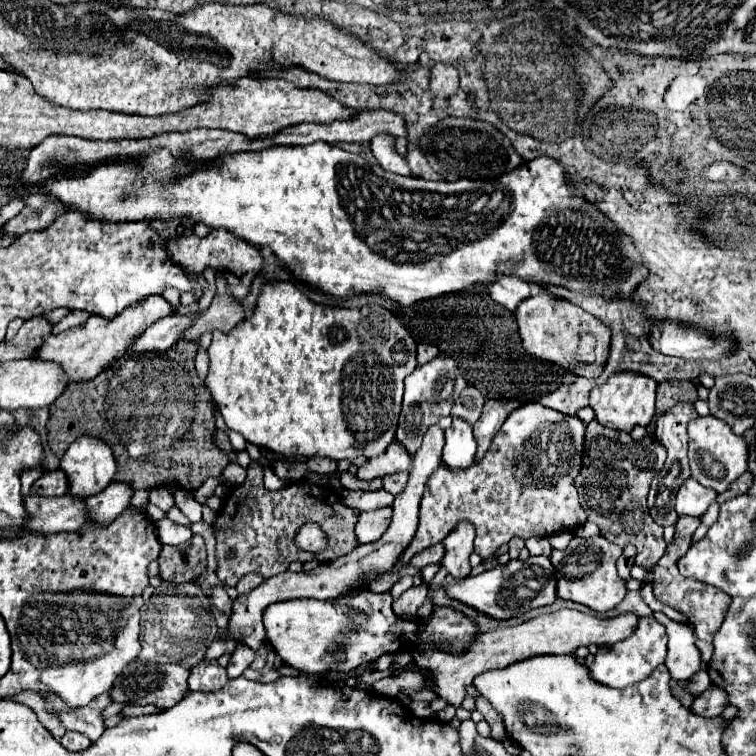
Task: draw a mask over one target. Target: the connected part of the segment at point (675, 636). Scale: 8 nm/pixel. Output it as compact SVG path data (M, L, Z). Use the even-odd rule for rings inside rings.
M654 612L654 617L667 627L669 653L665 665L675 681L689 681L697 671L705 667L701 651L695 647L695 631L687 623L677 623L663 612Z

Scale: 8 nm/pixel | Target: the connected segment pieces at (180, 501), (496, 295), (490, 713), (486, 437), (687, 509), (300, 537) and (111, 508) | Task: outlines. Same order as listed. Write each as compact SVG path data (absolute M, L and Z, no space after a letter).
M179 489L175 491L175 503L177 507L181 509L183 515L189 517L189 521L201 521L201 505L193 499L191 491L185 491L185 489Z
M495 275L495 281L487 287L487 291L499 305L515 311L517 305L531 295L531 283L513 275Z
M479 697L479 699L477 699L477 711L481 711L481 713L484 715L484 719L490 725L492 738L503 742L504 739L502 738L503 736L506 736L503 720L498 713L493 711L493 707L491 707L489 701L484 698L483 702L483 697Z
M487 399L485 401L483 413L481 413L479 421L473 425L473 435L475 435L475 441L477 441L475 459L485 455L495 433L501 427L501 423L507 419L507 415L513 409L517 409L517 405L521 405L521 401L503 401L503 399Z
M689 477L677 493L677 501L675 501L677 515L701 517L715 497L717 493L713 489L707 489L701 483L697 483L693 477Z
M307 521L307 525L301 525L299 533L295 535L295 545L299 549L327 549L327 535L323 533L323 529L319 529L319 525Z
M123 481L111 483L103 493L97 493L87 499L89 519L101 525L111 523L131 503L133 491L135 489L129 483L123 483Z

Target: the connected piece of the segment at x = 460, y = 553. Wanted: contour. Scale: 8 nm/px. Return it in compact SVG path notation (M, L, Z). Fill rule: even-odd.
M461 521L449 533L449 537L443 539L445 557L443 557L441 565L449 571L449 575L459 577L459 579L469 575L469 571L471 571L469 555L473 553L473 539L475 539L475 527L471 527L469 521Z

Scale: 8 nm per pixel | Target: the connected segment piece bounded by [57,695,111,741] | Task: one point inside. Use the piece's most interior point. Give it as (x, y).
(90, 721)

